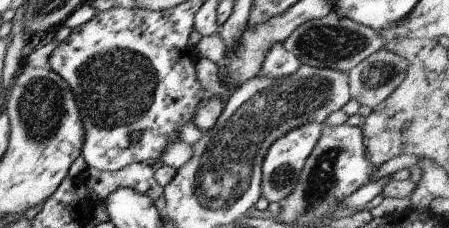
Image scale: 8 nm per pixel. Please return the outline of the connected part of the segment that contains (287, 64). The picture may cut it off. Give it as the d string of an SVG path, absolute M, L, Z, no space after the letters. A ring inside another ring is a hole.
M282 41L274 43L264 59L262 59L262 65L258 69L258 77L270 77L270 79L276 79L276 77L288 77L288 75L294 74L294 71L300 67L300 61L296 57L289 53L284 47L282 47Z

